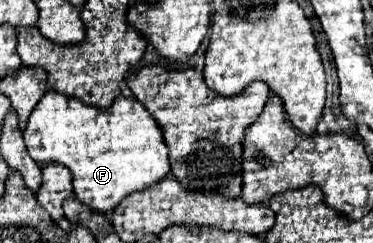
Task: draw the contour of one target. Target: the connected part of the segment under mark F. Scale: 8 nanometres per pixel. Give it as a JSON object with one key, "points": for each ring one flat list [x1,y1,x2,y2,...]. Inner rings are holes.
{"points":[[47,91,41,97,41,101,35,105,33,113,29,115,29,123,23,131,23,137,27,151,35,163,43,165,49,161,57,161,67,165,73,175,75,197,99,213,113,211,123,197,127,197,133,191,141,191,147,189,149,185,155,185,171,169,167,145,159,123,135,97,119,95,109,109,97,109,91,105,83,105,81,99]]}

